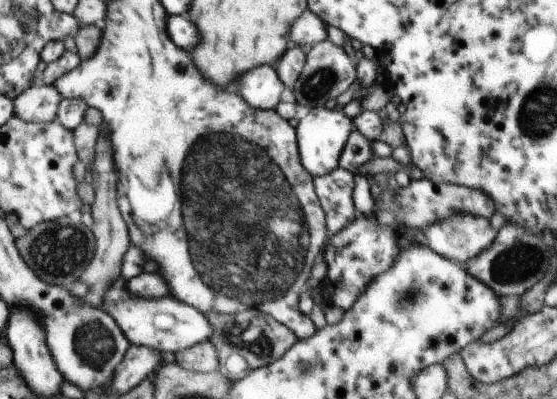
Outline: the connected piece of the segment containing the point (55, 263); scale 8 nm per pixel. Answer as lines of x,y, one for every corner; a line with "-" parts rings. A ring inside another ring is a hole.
63,217
60,220
49,220
31,228
18,238
17,246
28,266
44,282
68,288
78,280
86,268
89,268
97,251
97,238
93,229
80,223
70,221

